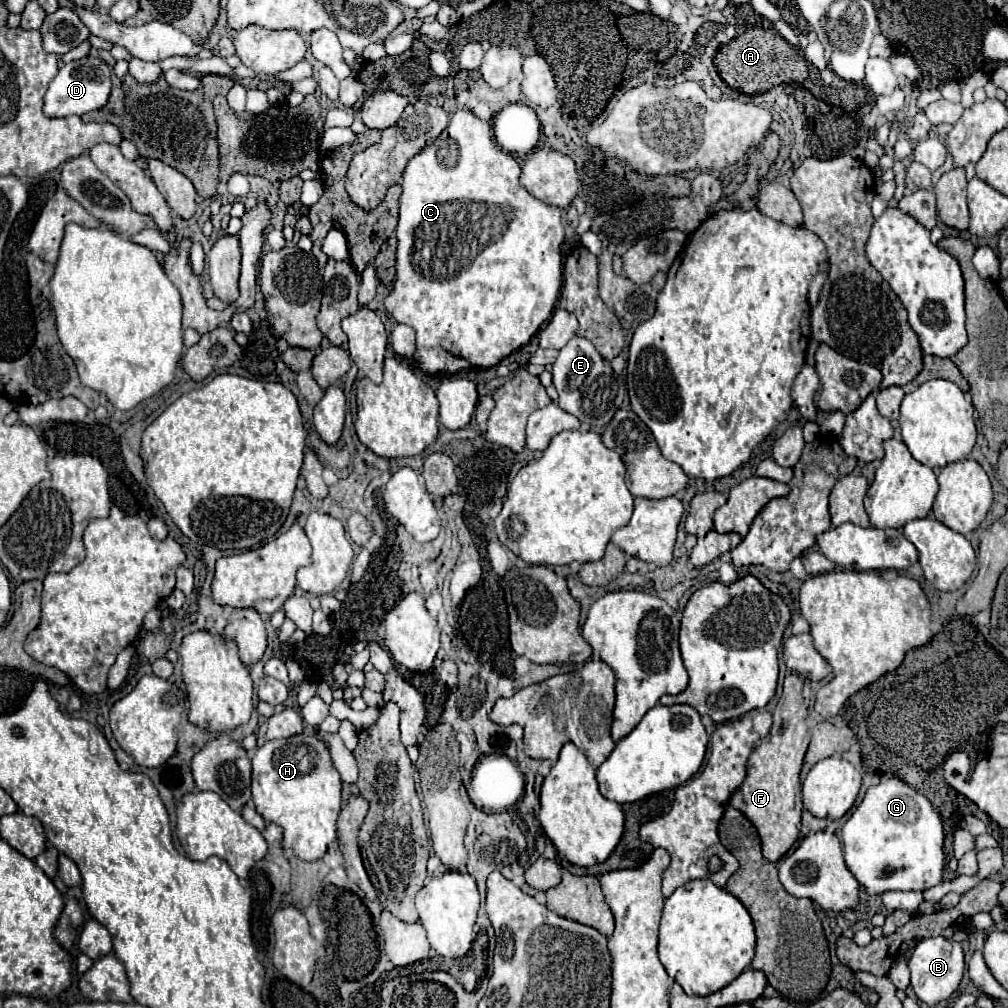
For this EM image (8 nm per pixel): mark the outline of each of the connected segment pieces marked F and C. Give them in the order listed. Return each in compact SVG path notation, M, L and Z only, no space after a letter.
M789 674L785 678L783 696L773 712L771 732L751 752L747 760L747 778L729 800L729 806L743 812L751 820L751 824L757 828L761 846L763 846L763 856L769 862L781 860L781 856L799 838L799 828L801 828L803 802L799 772L802 769L803 756L809 746L809 728L805 724L807 706L803 702L801 686L803 686L803 680L797 674Z
M457 110L449 122L449 126L437 136L437 140L425 148L423 152L419 152L417 156L413 156L403 172L403 194L401 194L401 208L399 208L399 224L397 224L397 278L393 284L391 294L385 298L385 308L389 314L393 314L393 318L401 324L407 324L411 328L415 328L417 332L417 352L415 352L415 360L419 364L421 370L429 372L429 374L437 374L437 372L461 372L461 370L469 370L469 368L491 368L495 364L499 364L503 358L507 358L513 350L525 346L533 334L541 328L541 324L551 316L557 298L559 298L559 290L561 290L561 282L563 282L563 258L561 258L561 242L565 238L563 234L563 224L561 224L561 210L557 206L549 206L545 202L539 202L535 196L531 196L525 186L519 182L521 176L521 168L519 162L499 150L499 146L493 140L491 134L491 124L487 122L487 136L489 136L489 144L477 144L477 134L481 138L483 132L483 142L485 142L485 120L477 118L471 110Z

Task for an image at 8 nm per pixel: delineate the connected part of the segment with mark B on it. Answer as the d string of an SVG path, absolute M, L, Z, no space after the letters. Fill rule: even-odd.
M925 938L909 956L907 960L909 972L911 972L911 988L915 992L915 996L929 1004L935 1006L941 1000L947 1000L959 986L963 972L965 972L965 962L963 962L963 950L961 944L951 940L951 938Z

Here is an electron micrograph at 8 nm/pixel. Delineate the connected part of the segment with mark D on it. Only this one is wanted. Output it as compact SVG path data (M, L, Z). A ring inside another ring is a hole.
M85 56L59 68L59 74L51 80L45 94L45 114L53 118L65 118L71 114L85 114L103 108L111 96L111 68L99 56Z

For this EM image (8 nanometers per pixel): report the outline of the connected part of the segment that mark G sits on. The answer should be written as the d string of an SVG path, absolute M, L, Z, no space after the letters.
M891 776L867 790L863 802L843 824L841 834L845 866L869 896L891 890L910 891L905 888L907 882L895 882L895 878L903 878L913 870L925 870L927 880L919 884L919 890L914 891L923 892L942 882L945 832L941 818L923 794L907 786L897 776Z

